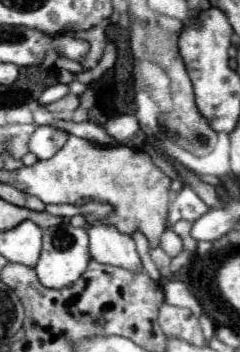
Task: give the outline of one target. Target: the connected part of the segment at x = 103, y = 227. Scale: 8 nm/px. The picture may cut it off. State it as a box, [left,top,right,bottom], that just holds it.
[87,220,141,272]

